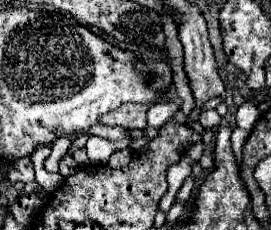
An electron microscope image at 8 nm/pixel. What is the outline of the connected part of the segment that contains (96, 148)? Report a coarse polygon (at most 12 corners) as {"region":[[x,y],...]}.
{"region":[[98,136],[86,142],[90,162],[108,162],[112,152],[128,148],[128,138],[110,142]]}

